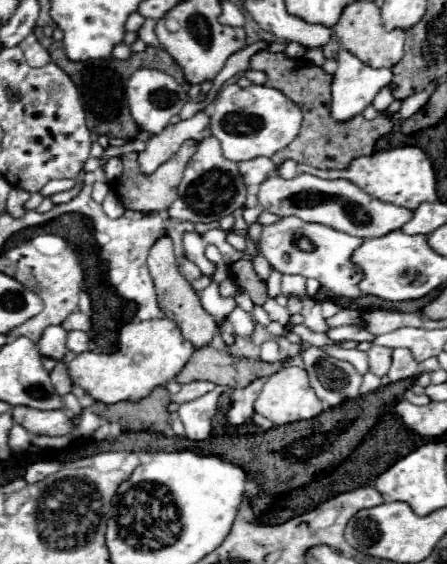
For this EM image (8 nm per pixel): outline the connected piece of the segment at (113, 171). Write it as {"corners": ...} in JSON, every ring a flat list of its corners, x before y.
{"corners":[[110,158,110,160,102,166,102,170,104,170,106,180,108,180,108,182,114,182,114,180,122,174,122,162,120,162,120,158]]}

